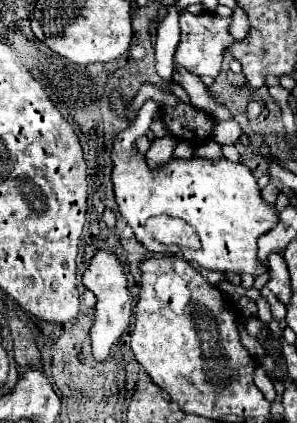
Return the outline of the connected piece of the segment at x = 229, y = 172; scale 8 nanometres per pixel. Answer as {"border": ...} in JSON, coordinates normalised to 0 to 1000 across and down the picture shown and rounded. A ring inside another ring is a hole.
{"border":[[[498,236],[475,253],[448,298],[431,300],[397,329],[384,333],[377,357],[377,433],[397,494],[418,522],[444,537],[458,565],[498,593],[572,598],[559,579],[532,579],[525,570],[492,556],[492,518],[512,508],[586,508],[620,518],[646,532],[680,570],[667,593],[640,593],[640,617],[660,617],[673,631],[700,641],[741,645],[788,645],[788,650],[848,650],[869,655],[902,641],[902,626],[869,617],[869,584],[862,570],[875,556],[923,541],[943,522],[936,499],[923,485],[882,470],[875,442],[862,418],[842,400],[815,385],[781,385],[768,376],[579,376],[572,385],[525,395],[519,404],[498,400],[478,366],[458,362],[458,329],[475,312],[495,312],[515,286],[515,272],[532,246]],[[525,574],[525,579],[519,579]]]}

